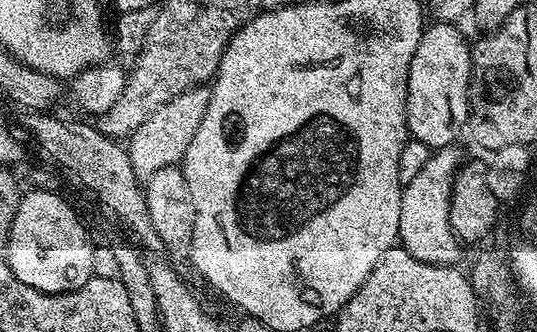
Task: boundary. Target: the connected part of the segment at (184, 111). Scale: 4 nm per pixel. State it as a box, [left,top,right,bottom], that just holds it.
[127,86,210,182]

